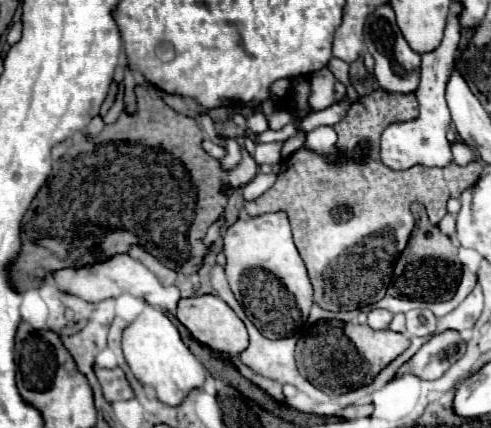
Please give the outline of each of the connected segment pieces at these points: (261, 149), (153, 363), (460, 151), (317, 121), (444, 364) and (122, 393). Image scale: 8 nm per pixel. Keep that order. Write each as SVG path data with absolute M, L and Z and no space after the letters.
M270 142L270 144L256 144L254 150L254 160L258 164L276 164L280 162L280 150L282 150L282 142Z
M144 306L144 312L124 328L122 332L122 350L132 374L156 390L156 396L170 406L178 406L184 396L204 384L204 366L196 360L190 348L182 342L182 336L176 324L166 316L162 308Z
M456 140L452 144L452 156L454 156L456 164L464 166L464 164L468 164L474 158L474 152L472 152L472 148L468 144L464 144L462 140Z
M344 96L344 98L336 98L328 108L308 114L308 116L298 124L298 132L306 132L306 134L308 134L308 132L312 132L312 130L318 128L318 126L334 126L334 124L338 124L338 122L346 116L348 108L350 108L350 102L348 102L346 96Z
M442 332L432 336L408 362L404 362L396 376L414 374L422 380L436 380L440 378L466 350L458 332Z
M94 368L102 390L104 390L104 398L108 402L116 402L116 400L130 400L134 398L134 392L122 372L122 368L112 368L112 370L104 370L104 368Z

